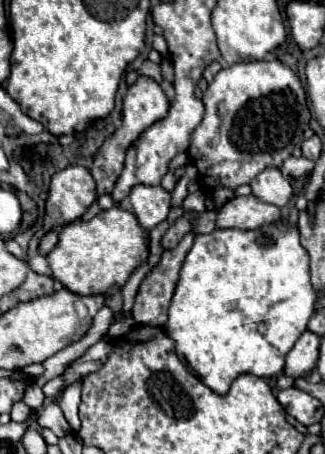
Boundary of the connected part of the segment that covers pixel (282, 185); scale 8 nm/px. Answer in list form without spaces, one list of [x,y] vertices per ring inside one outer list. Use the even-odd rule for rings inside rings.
[[[265,169],[249,185],[253,189],[253,195],[259,201],[271,203],[277,207],[285,207],[293,195],[289,181],[281,175],[279,169]]]

